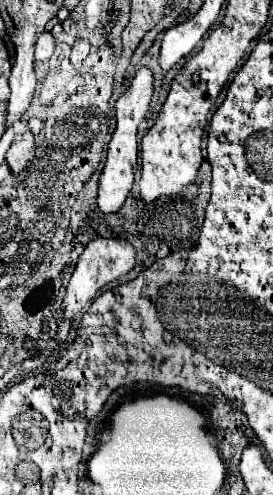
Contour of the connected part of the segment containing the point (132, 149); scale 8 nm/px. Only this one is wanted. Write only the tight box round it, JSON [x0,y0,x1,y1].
[98,68,154,214]

